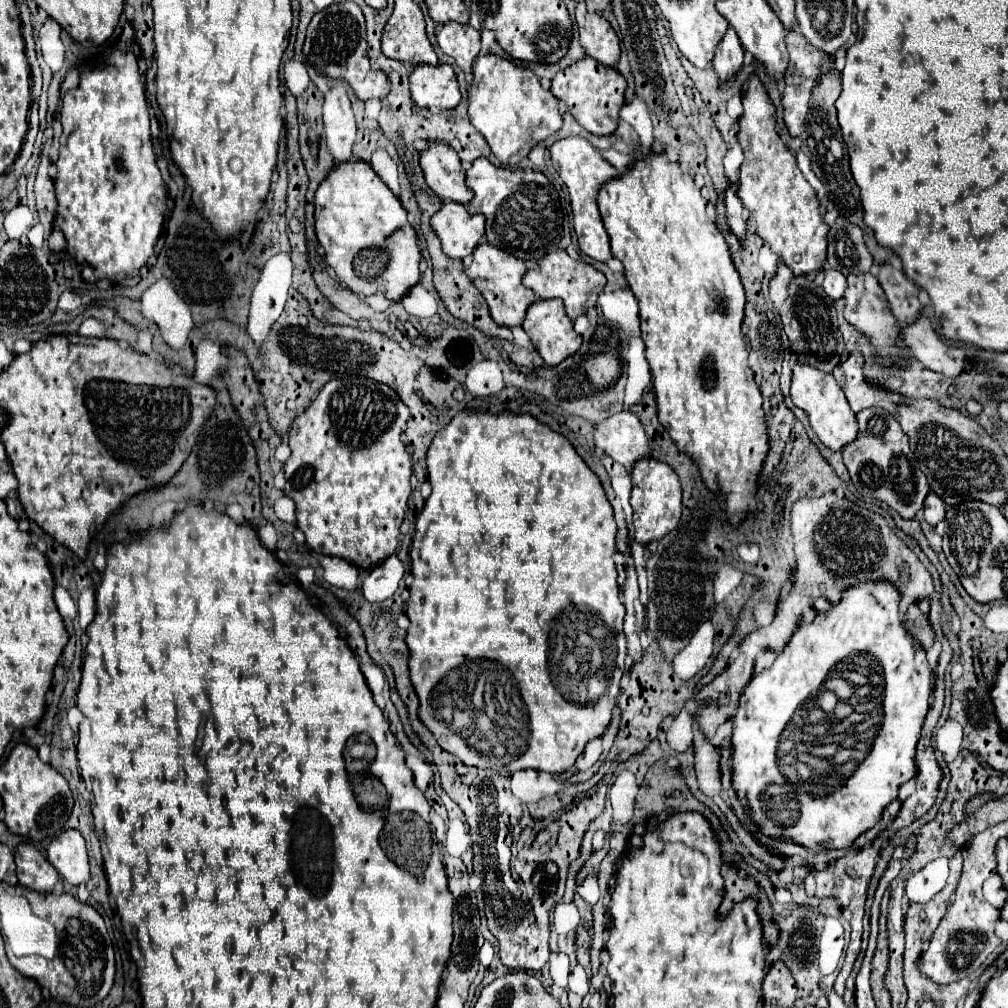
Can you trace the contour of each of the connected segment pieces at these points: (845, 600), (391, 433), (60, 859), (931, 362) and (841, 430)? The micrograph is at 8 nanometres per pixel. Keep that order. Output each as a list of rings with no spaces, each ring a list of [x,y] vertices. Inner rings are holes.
[[[890,580],[880,582],[864,582],[850,586],[842,592],[840,602],[830,604],[828,612],[818,612],[810,624],[800,624],[792,634],[786,648],[774,660],[774,664],[754,676],[740,696],[740,708],[734,722],[732,746],[734,746],[734,760],[732,760],[732,780],[738,798],[748,804],[752,820],[760,826],[760,830],[776,840],[792,838],[794,842],[810,848],[810,850],[830,850],[830,848],[846,848],[850,846],[862,832],[870,830],[882,816],[882,810],[898,796],[900,784],[910,780],[916,774],[916,742],[920,740],[922,722],[930,708],[930,698],[934,692],[934,674],[926,660],[924,646],[906,630],[904,612],[900,612],[900,598],[902,594]],[[854,652],[868,652],[872,654],[880,666],[884,676],[884,718],[880,722],[880,732],[876,732],[876,740],[864,744],[862,748],[844,748],[844,762],[840,746],[836,752],[830,754],[830,768],[822,768],[822,772],[802,772],[794,776],[794,772],[782,772],[776,766],[776,746],[780,742],[780,734],[786,728],[788,720],[796,712],[796,708],[820,688],[826,680],[830,668],[840,662],[842,658]]]
[[[346,378],[328,382],[318,398],[306,408],[290,428],[292,456],[284,464],[284,494],[296,504],[296,526],[304,532],[306,544],[326,556],[346,558],[358,568],[370,568],[392,556],[398,548],[398,528],[404,520],[406,504],[412,494],[412,460],[402,442],[404,426],[410,418],[408,406],[386,384],[370,378]]]
[[[64,830],[48,846],[48,862],[58,870],[58,874],[78,886],[90,878],[90,858],[86,840],[78,830]]]
[[[922,314],[912,324],[900,328],[900,340],[916,360],[934,372],[952,378],[964,370],[964,348],[948,346]]]
[[[796,362],[796,366],[792,368],[790,396],[792,396],[792,402],[808,414],[812,430],[816,432],[820,442],[826,444],[828,448],[842,450],[844,444],[848,444],[856,438],[856,434],[858,434],[856,414],[852,412],[850,404],[846,400],[846,394],[842,392],[838,382],[834,380],[832,372],[822,372],[812,366],[804,366],[804,364]]]

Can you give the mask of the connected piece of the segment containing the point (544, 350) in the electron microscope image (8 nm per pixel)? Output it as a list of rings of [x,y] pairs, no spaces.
[[[562,300],[534,302],[526,312],[522,328],[548,366],[560,364],[566,356],[572,356],[576,348],[580,348],[582,338],[574,332]]]

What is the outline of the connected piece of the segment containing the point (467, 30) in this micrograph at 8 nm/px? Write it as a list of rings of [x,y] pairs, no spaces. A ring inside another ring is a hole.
[[[448,22],[438,28],[436,42],[464,72],[472,70],[472,62],[480,52],[480,30],[474,30],[470,24]]]

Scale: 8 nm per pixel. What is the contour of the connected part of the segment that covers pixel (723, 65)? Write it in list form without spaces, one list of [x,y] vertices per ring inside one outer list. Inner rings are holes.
[[[728,28],[728,32],[722,38],[722,42],[716,46],[716,56],[712,60],[712,66],[718,72],[720,82],[732,78],[736,74],[736,70],[742,66],[742,62],[744,62],[742,44],[736,38],[734,28]]]

